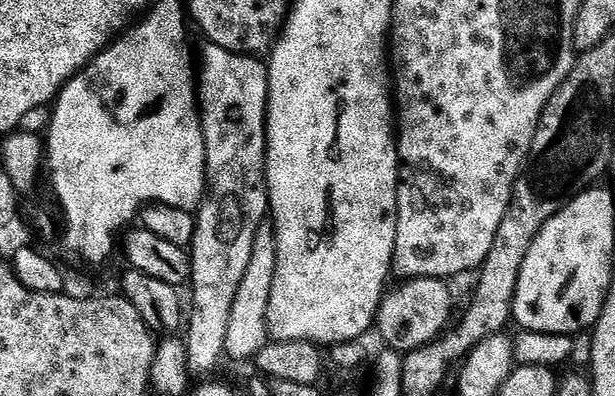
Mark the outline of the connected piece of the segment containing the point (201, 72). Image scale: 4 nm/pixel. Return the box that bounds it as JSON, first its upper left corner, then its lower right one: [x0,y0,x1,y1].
[182,42,268,377]

